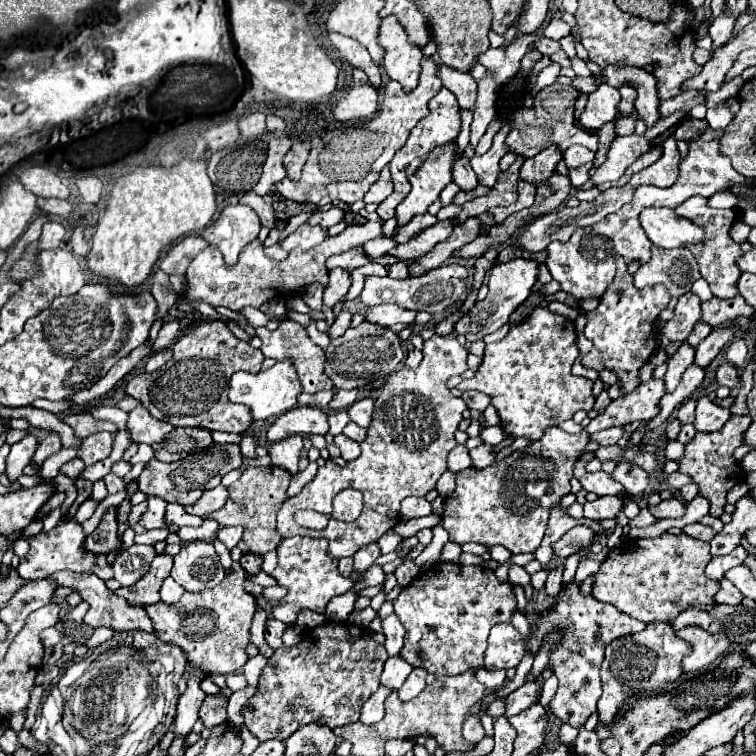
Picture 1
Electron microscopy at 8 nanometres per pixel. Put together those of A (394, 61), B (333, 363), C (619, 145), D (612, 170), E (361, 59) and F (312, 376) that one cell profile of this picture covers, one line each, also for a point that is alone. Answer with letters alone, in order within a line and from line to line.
A
B
C D
E
F

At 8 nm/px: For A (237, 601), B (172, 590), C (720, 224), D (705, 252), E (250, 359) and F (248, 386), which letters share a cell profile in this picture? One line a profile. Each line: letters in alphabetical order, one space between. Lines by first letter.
A
B
C D
E
F

